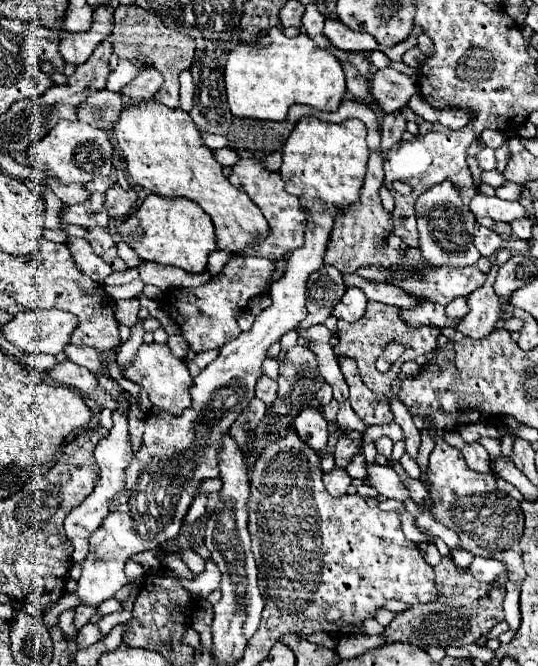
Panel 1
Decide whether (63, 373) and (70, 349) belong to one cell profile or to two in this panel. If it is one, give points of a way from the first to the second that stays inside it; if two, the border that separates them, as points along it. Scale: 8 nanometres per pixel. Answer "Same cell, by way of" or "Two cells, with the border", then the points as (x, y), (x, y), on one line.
Two cells, with the border (67, 360), (70, 360), (71, 362), (78, 364), (79, 366), (83, 366), (83, 368), (87, 368), (89, 372), (96, 373)

